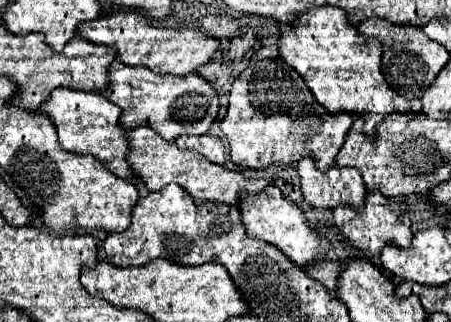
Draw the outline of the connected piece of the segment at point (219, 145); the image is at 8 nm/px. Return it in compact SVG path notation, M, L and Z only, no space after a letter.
M205 134L205 136L181 136L175 140L175 144L179 148L189 148L189 150L203 154L213 164L225 164L223 142L215 136L209 136L209 134Z

